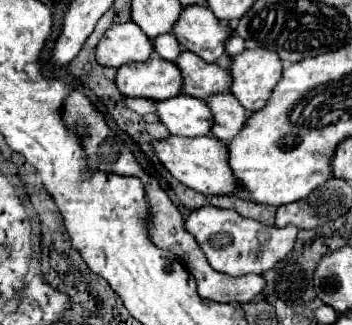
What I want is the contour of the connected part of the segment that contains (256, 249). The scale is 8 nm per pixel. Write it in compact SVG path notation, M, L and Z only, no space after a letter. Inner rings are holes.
M203 206L199 210L193 210L185 220L185 230L195 236L209 266L229 276L263 274L265 270L273 268L279 260L283 260L291 252L299 232L293 226L285 228L267 226L257 220L243 218L235 210L223 210L215 206Z

